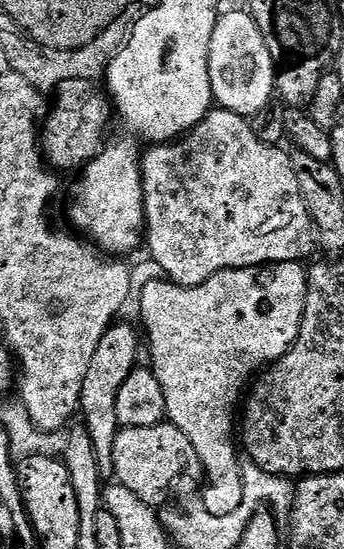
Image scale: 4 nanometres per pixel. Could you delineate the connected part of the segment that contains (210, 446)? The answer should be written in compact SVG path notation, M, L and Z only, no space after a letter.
M293 262L291 264L266 264L259 268L231 268L225 272L214 274L209 280L202 282L202 286L194 286L193 288L183 288L181 284L173 284L167 278L159 279L150 281L140 292L140 320L144 323L145 329L143 328L143 331L146 333L147 345L149 342L152 346L150 367L152 373L158 378L158 382L162 382L162 392L166 394L167 419L169 420L176 416L175 422L171 424L178 430L182 430L182 434L186 434L186 438L190 438L190 446L194 446L194 450L198 450L198 458L204 468L207 485L208 483L210 484L211 498L206 499L204 502L207 510L210 512L220 512L224 508L227 508L227 513L232 514L241 509L243 492L242 452L238 447L238 409L241 407L242 397L245 395L246 385L249 381L261 370L282 359L294 346L294 342L298 338L308 298L308 268L300 262Z

